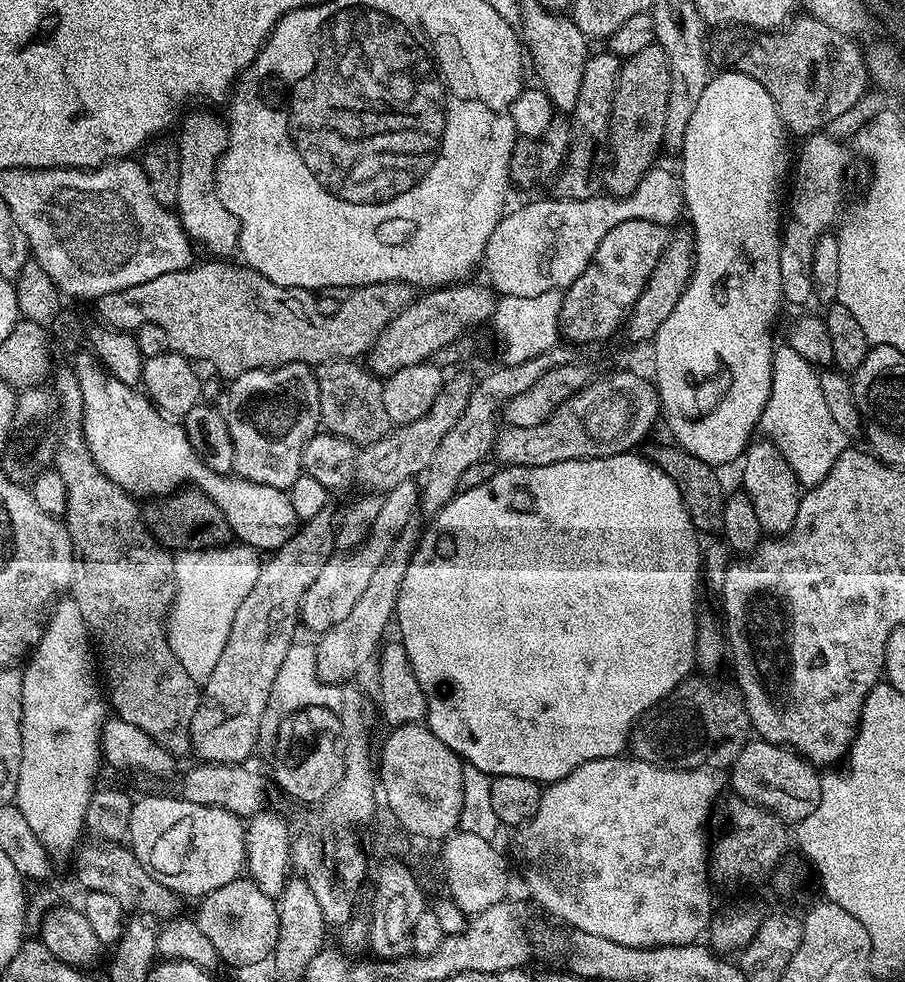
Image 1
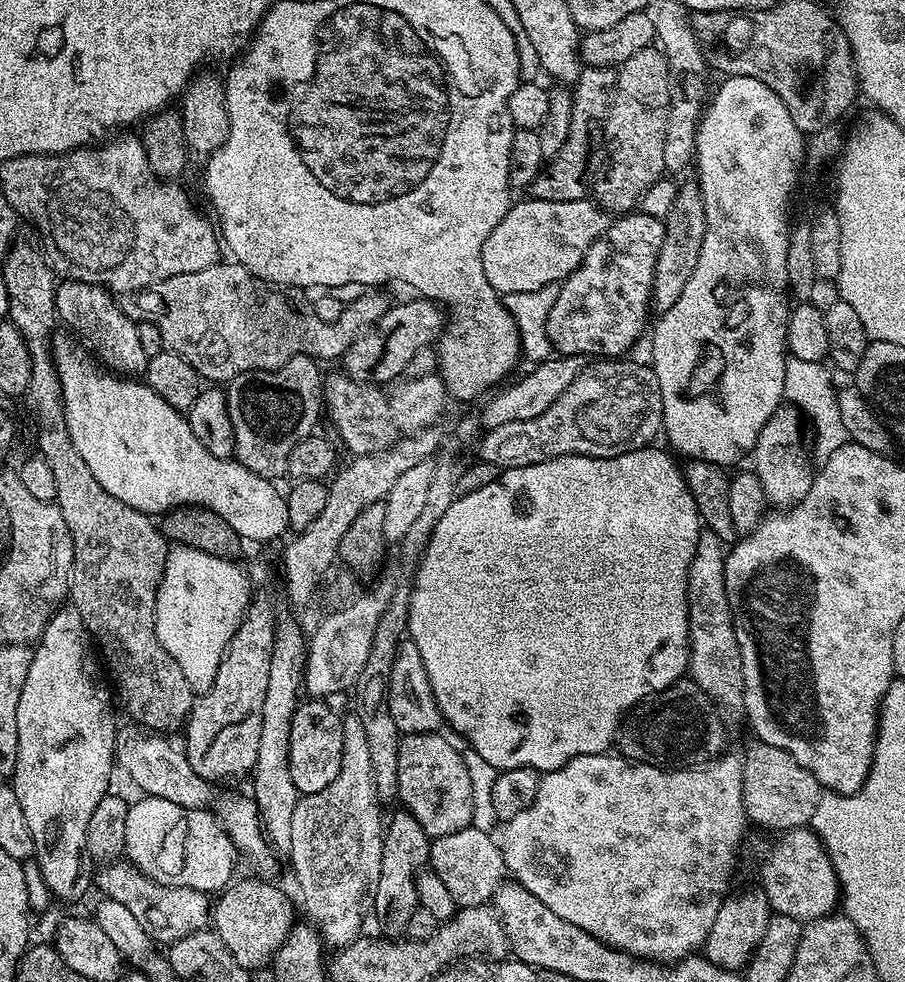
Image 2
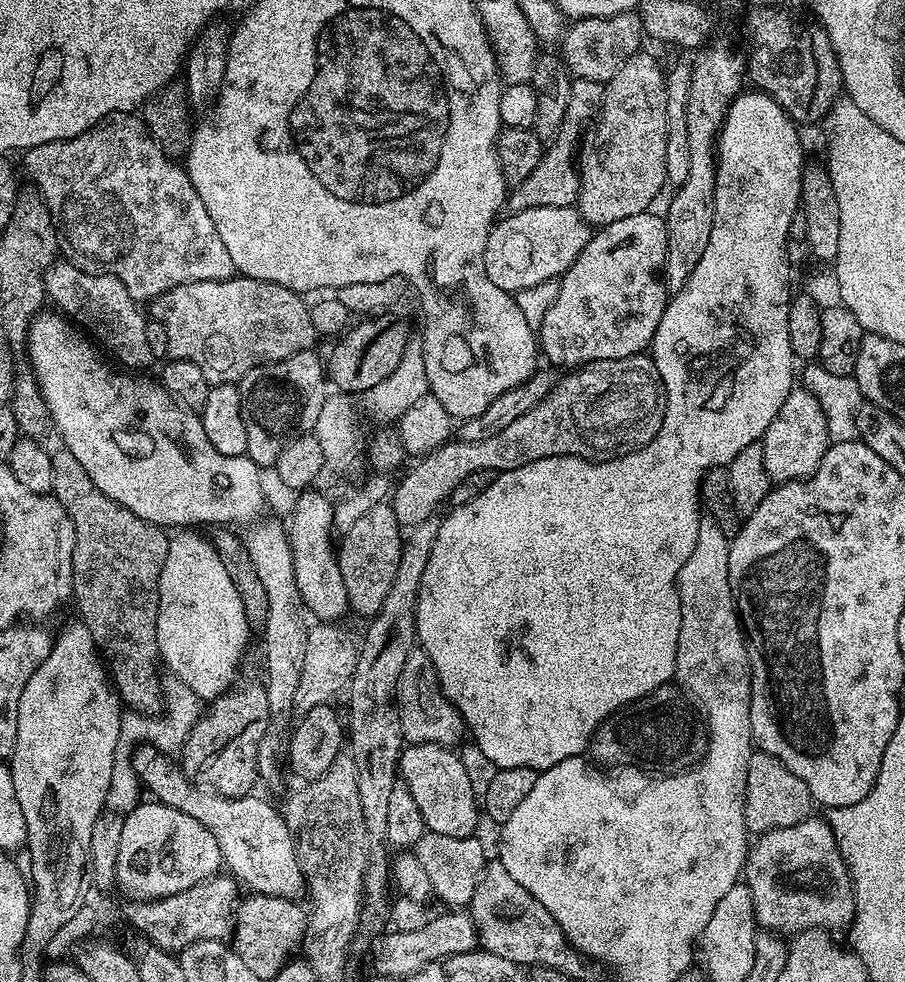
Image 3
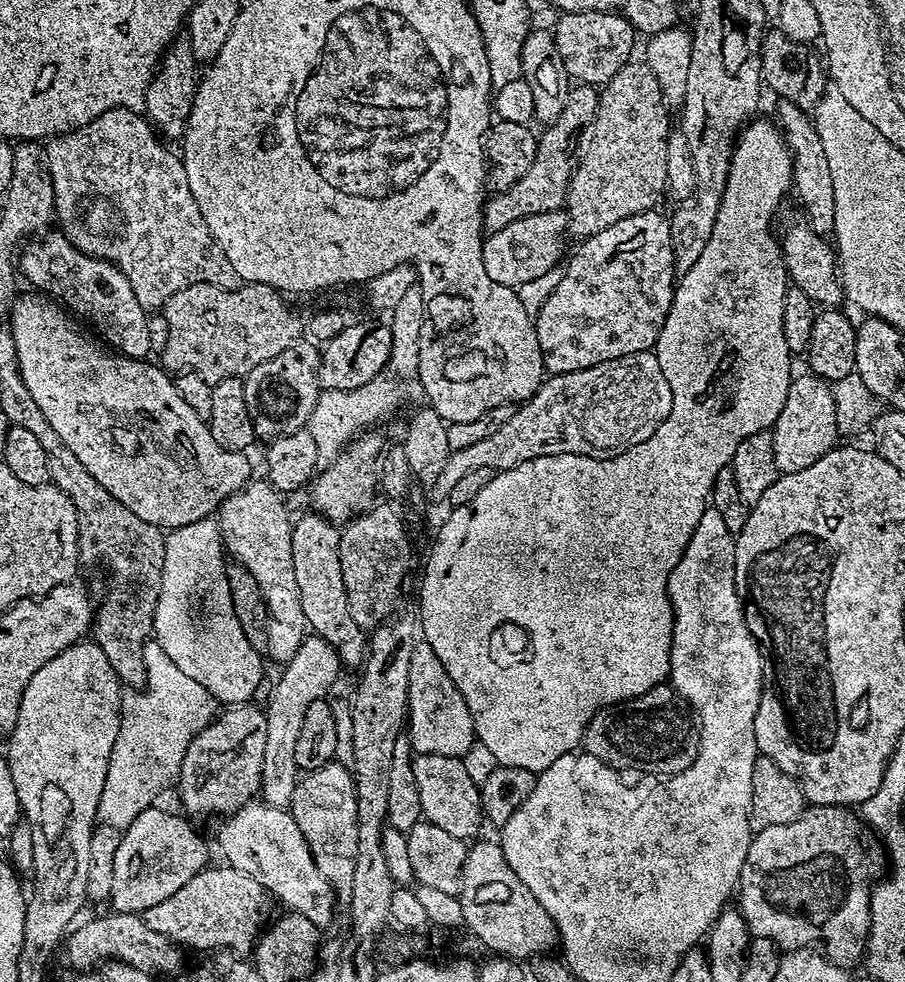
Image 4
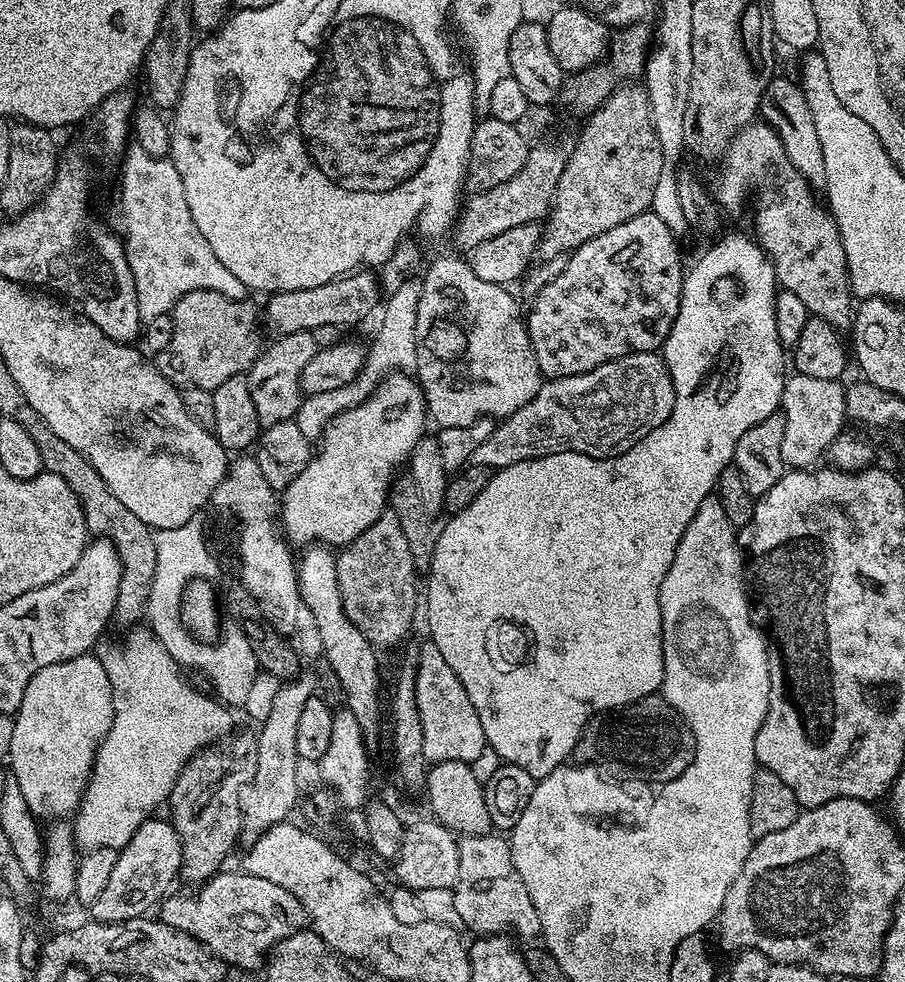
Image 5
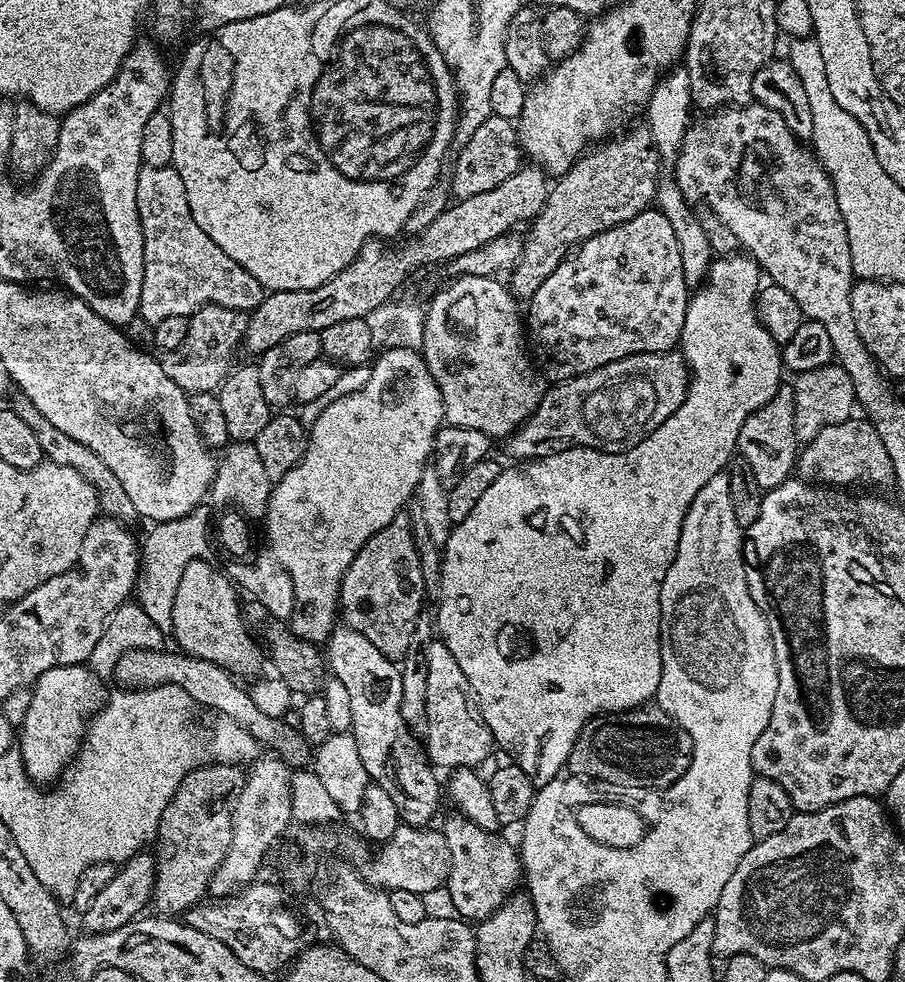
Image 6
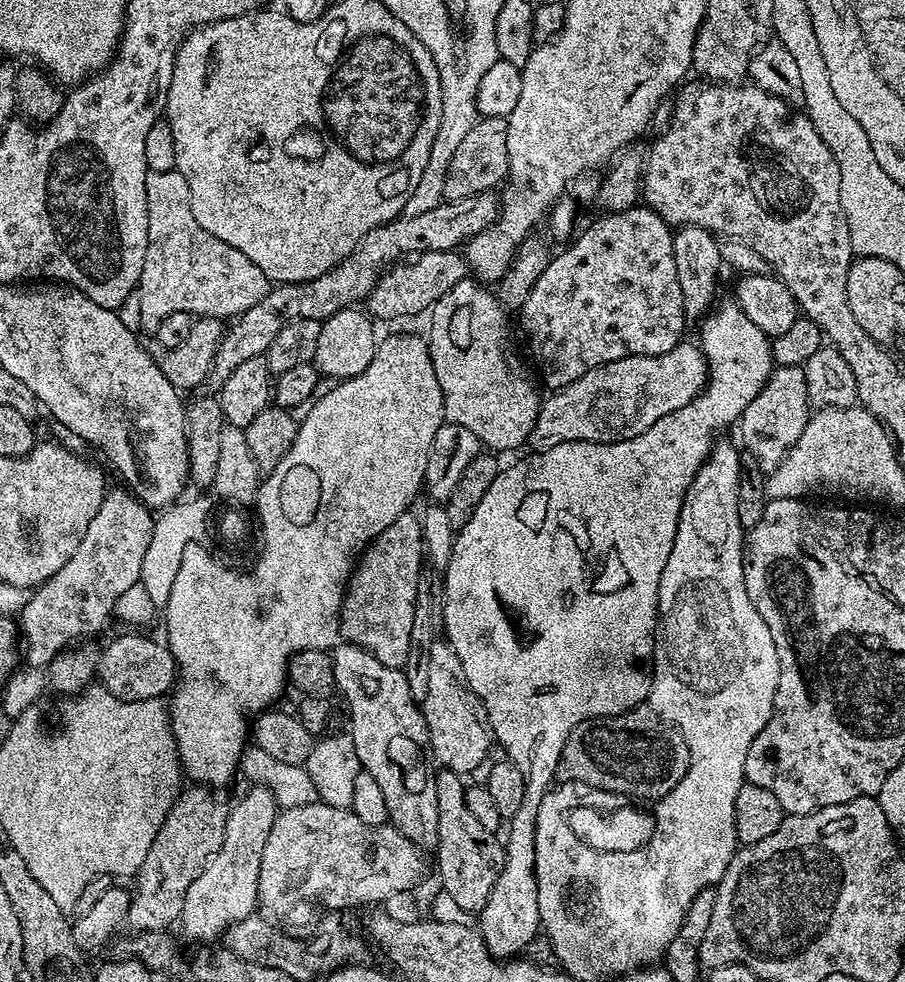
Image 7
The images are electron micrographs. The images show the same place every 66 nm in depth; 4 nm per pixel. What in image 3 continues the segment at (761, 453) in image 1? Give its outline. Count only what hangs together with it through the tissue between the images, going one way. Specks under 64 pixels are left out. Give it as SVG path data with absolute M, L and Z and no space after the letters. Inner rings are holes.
M803 386L793 387L782 402L782 410L770 422L763 438L766 474L776 484L787 484L789 480L803 480L815 474L830 443L828 423L822 410L822 402L813 392Z

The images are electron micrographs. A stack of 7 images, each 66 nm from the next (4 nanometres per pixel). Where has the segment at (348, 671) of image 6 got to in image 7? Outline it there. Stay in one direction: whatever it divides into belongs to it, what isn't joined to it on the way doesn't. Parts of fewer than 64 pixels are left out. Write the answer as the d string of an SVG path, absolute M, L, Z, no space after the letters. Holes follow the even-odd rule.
M344 642L332 652L336 687L348 703L348 712L352 715L350 733L354 747L358 752L361 769L369 772L382 789L382 798L386 798L386 810L391 827L399 830L410 842L421 850L435 849L438 842L438 794L436 793L436 774L434 757L428 729L424 726L424 713L421 705L410 694L410 682L406 682L399 668L382 666L374 654L358 646Z

